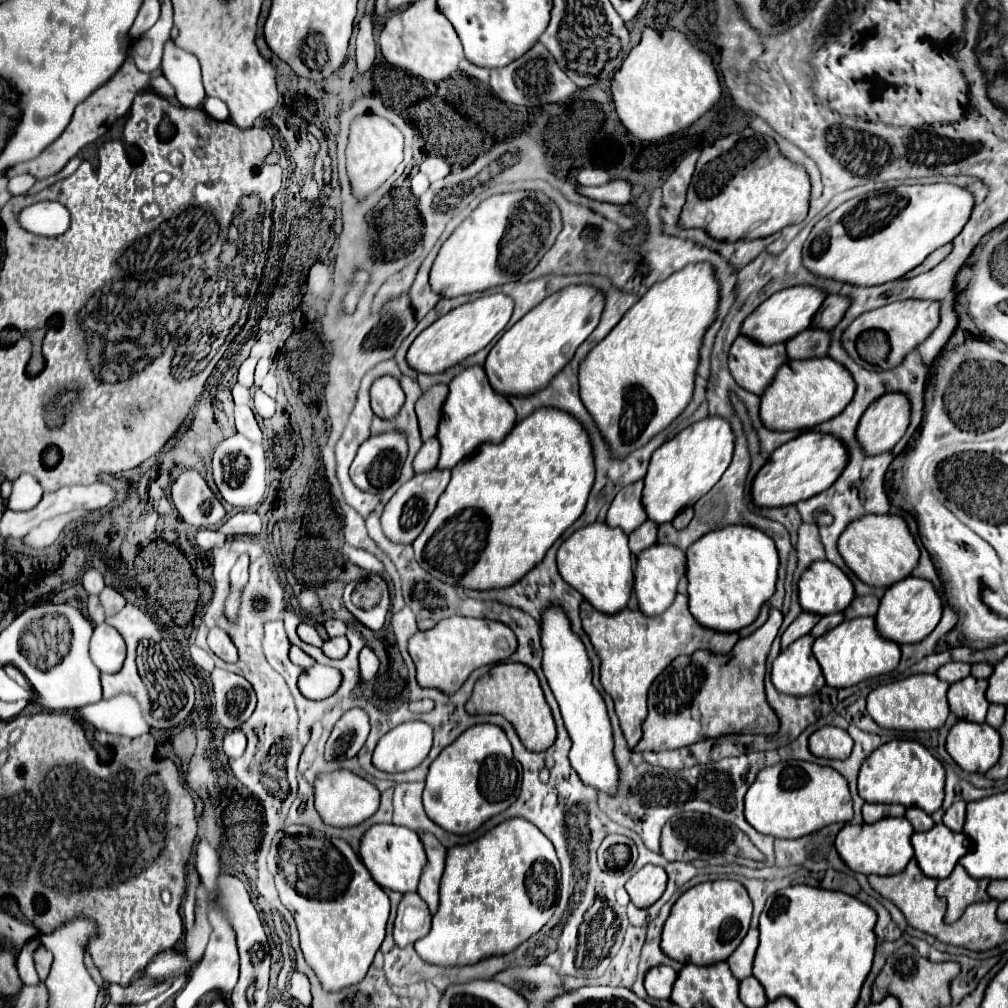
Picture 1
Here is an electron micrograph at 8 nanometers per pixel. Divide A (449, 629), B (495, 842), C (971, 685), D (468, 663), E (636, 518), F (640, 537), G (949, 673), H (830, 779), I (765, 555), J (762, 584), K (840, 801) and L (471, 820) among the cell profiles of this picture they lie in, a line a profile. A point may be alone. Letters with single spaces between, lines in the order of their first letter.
A D
B
C
E
F
G
H K
I J
L

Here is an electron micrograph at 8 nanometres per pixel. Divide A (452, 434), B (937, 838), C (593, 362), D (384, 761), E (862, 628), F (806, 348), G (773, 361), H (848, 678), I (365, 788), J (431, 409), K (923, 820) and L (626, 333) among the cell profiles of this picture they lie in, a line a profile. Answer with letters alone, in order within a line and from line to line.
A
B
C L
D
E H
F
G
I
J
K

